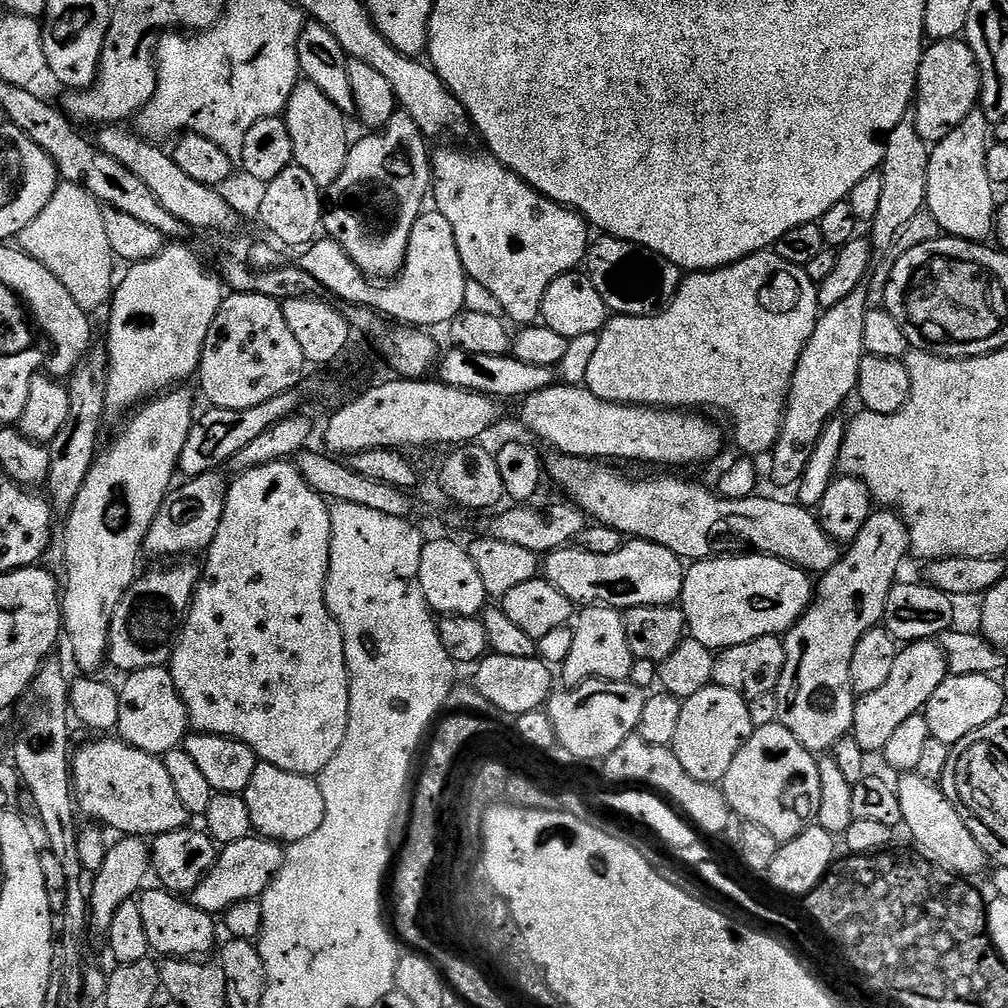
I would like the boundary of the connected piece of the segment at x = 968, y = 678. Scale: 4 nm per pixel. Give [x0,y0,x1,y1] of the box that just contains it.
[922,675,1005,746]

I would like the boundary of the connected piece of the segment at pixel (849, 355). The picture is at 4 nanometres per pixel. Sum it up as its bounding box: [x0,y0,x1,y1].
[770,286,869,486]

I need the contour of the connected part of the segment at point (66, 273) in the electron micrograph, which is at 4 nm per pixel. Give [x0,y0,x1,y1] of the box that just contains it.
[18,183,116,314]

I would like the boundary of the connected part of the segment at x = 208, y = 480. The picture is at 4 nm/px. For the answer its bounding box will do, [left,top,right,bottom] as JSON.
[144,470,230,558]

